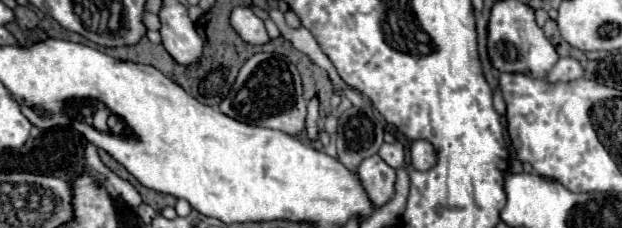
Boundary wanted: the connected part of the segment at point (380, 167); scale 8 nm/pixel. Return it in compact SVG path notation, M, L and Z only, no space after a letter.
M380 155L366 157L358 167L358 177L376 207L382 207L392 199L396 171Z

